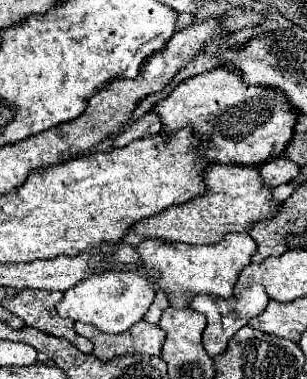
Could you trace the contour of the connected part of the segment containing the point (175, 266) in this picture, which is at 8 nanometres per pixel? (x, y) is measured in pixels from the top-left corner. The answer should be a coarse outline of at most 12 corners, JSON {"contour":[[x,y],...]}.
{"contour":[[245,232],[191,246],[151,238],[135,246],[159,270],[173,308],[191,296],[233,296],[257,250]]}

